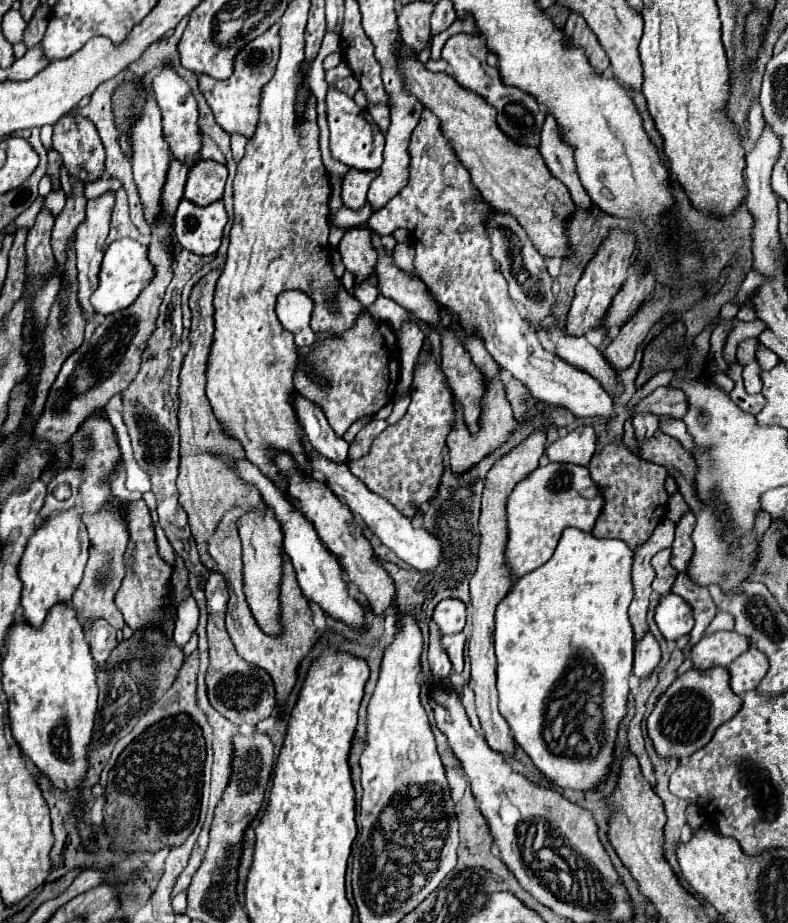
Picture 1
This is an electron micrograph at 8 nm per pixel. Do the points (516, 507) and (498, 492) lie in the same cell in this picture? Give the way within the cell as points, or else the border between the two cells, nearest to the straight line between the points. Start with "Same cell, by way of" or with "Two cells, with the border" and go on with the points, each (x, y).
Two cells, with the border (512, 576), (503, 558), (507, 541), (506, 503), (514, 487), (539, 467)

